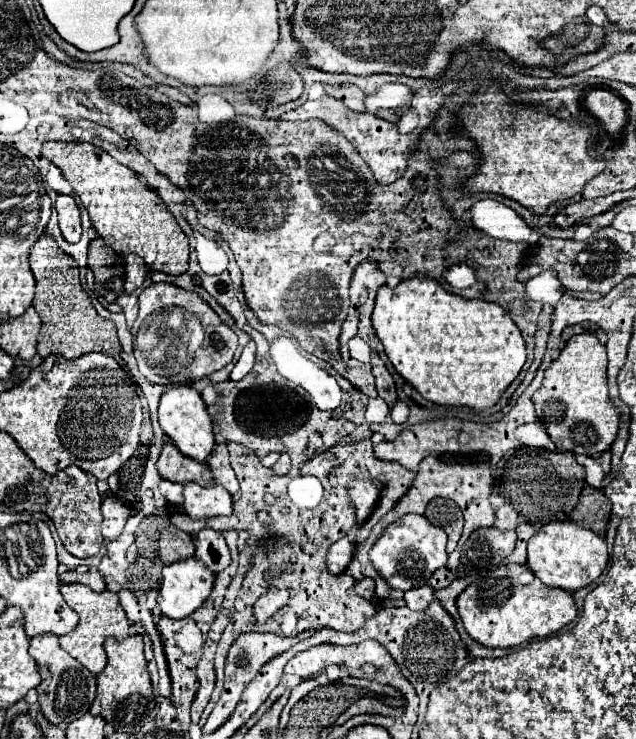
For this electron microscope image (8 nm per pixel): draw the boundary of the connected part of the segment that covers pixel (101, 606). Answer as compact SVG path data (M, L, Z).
M60 585L60 593L64 597L64 601L78 613L80 621L78 625L72 629L72 633L62 635L60 637L60 647L70 653L76 661L80 661L92 675L100 675L100 671L106 667L106 653L104 653L104 641L106 637L114 637L116 641L122 641L128 637L130 631L130 621L120 605L118 593L112 591L102 591L102 593L94 593L90 587L86 585Z

